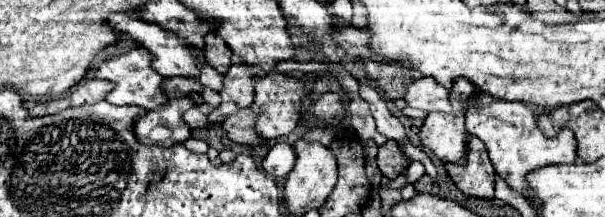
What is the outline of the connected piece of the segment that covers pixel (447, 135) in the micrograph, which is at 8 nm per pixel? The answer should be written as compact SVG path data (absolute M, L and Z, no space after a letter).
M457 79L451 87L453 113L429 113L421 131L421 143L435 153L443 163L465 163L467 155L467 129L465 129L465 103L479 89L467 79Z

